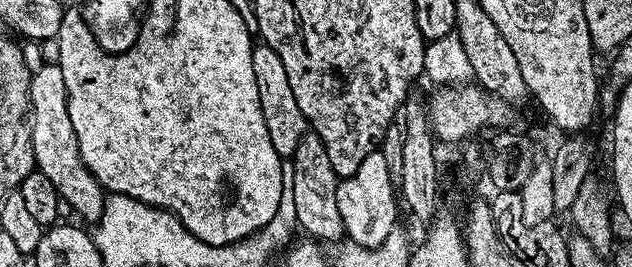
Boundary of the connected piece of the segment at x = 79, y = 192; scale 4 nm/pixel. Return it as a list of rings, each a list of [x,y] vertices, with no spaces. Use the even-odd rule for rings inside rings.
[[[50,61],[46,67],[32,72],[29,81],[29,127],[33,131],[33,161],[36,170],[51,177],[51,185],[61,194],[62,200],[85,219],[101,218],[107,192],[101,182],[89,172],[79,153],[79,141],[75,141],[75,128],[71,125],[71,113],[67,113],[67,89],[63,81],[63,69]]]

